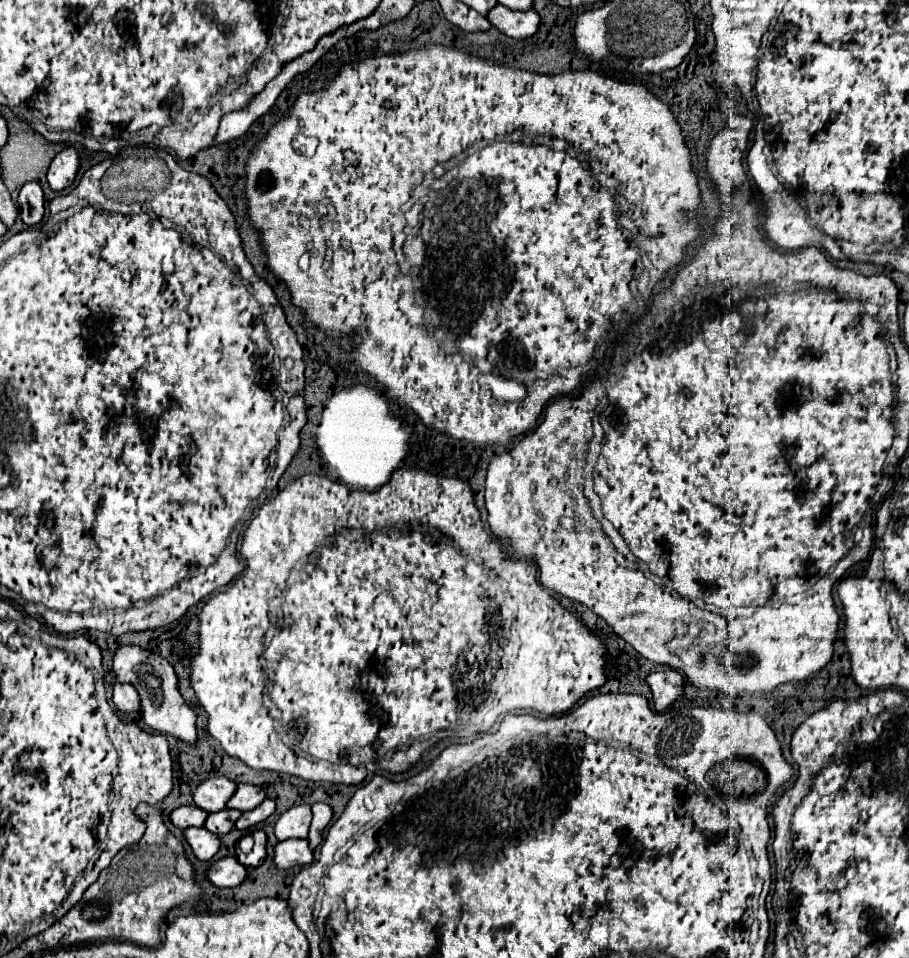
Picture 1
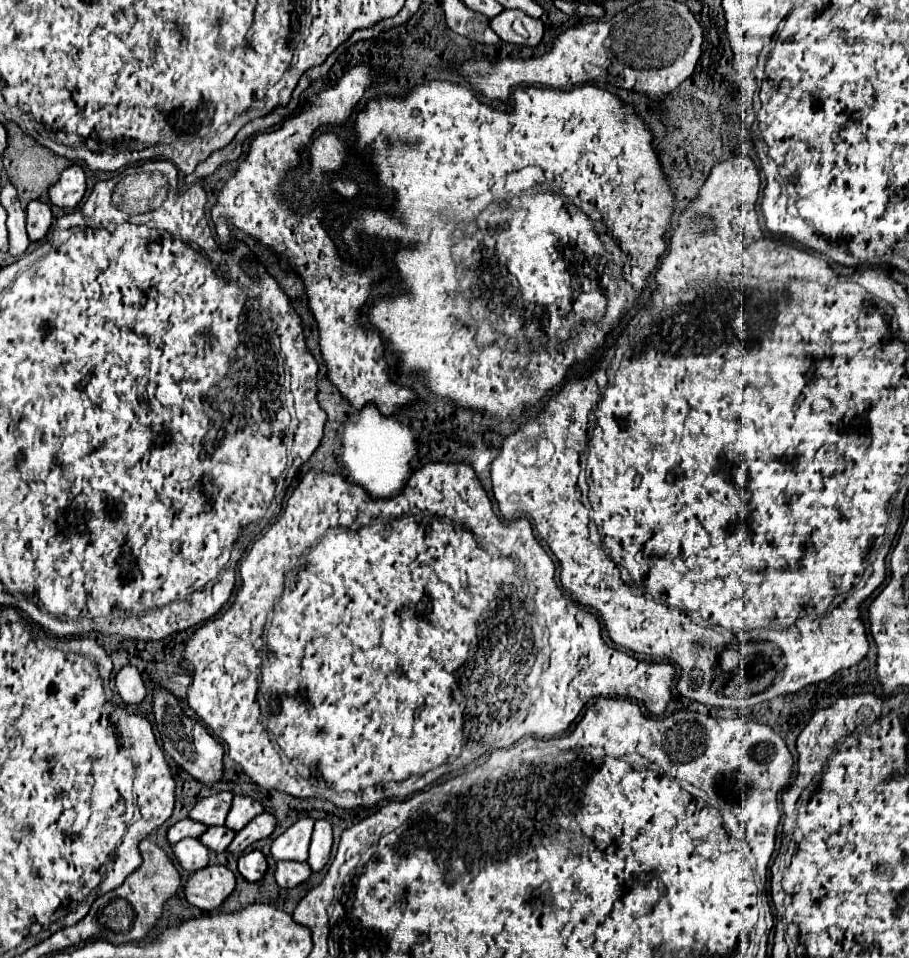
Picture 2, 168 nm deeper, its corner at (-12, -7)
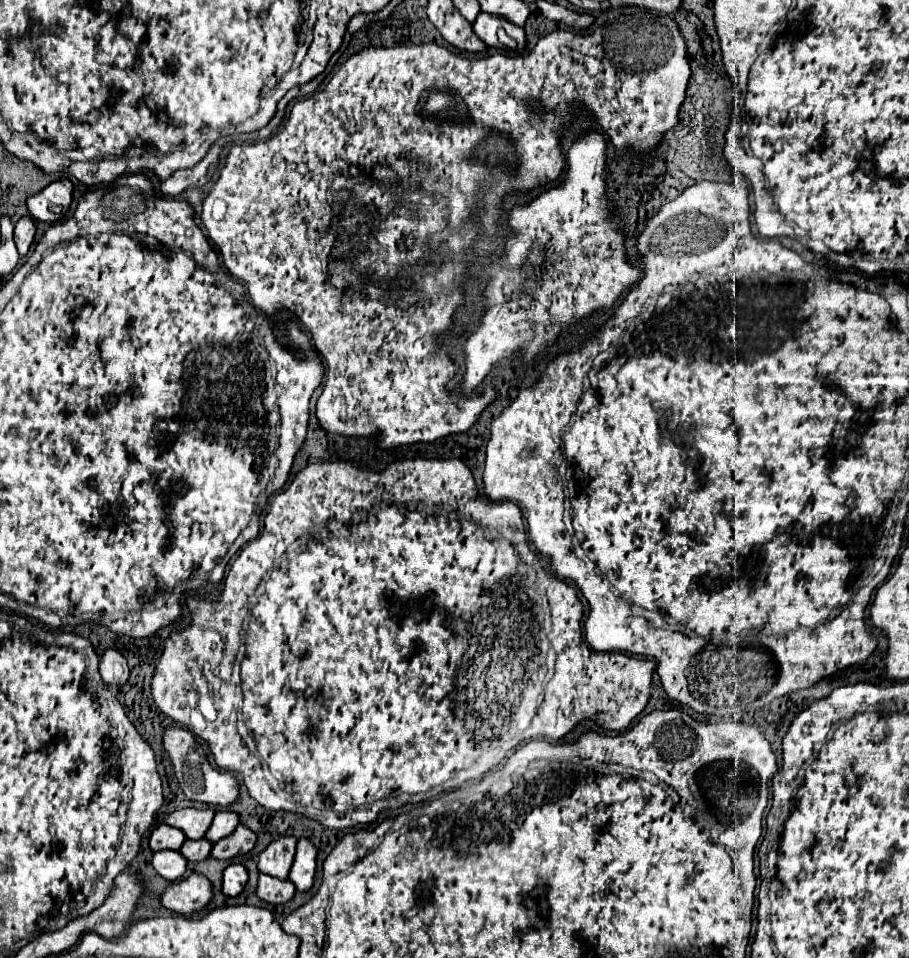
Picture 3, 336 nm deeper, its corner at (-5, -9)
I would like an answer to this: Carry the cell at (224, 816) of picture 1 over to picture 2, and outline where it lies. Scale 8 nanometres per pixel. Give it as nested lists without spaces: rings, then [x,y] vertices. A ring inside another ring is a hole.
[[[212,827],[212,829],[206,829],[204,835],[200,837],[200,843],[212,851],[218,851],[222,853],[234,839],[234,831],[230,831],[228,827]]]

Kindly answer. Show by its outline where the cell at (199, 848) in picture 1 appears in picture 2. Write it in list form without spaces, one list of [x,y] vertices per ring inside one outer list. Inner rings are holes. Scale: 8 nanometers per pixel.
[[[184,839],[172,847],[174,859],[190,873],[204,869],[208,865],[208,849],[200,845],[198,839]]]

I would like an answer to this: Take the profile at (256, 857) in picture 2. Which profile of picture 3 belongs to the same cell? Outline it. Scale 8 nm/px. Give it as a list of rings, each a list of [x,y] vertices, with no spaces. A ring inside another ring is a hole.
[[[233,863],[225,869],[223,873],[223,893],[229,895],[229,897],[235,897],[243,891],[245,883],[247,883],[247,869],[239,863]]]

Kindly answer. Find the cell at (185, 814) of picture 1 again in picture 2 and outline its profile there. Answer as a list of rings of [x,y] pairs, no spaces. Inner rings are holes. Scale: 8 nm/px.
[[[182,819],[182,821],[178,821],[176,825],[172,825],[168,829],[168,843],[174,845],[174,843],[186,839],[186,837],[198,839],[200,833],[204,833],[204,831],[206,831],[206,825],[200,825],[196,821],[192,821],[192,819]]]

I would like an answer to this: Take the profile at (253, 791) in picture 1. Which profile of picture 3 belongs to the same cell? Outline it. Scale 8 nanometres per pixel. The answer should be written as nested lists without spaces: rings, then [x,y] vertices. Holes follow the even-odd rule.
[[[227,809],[225,811],[217,811],[217,815],[215,815],[215,819],[213,819],[213,823],[211,823],[205,839],[209,839],[209,841],[215,843],[215,841],[227,837],[229,833],[233,833],[237,825],[239,825],[239,813],[227,811]]]

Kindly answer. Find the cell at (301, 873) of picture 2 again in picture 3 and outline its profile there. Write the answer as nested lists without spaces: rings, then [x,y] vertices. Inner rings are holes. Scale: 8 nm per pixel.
[[[259,875],[257,895],[273,905],[287,903],[295,893],[295,887],[289,879],[273,879],[271,875]]]

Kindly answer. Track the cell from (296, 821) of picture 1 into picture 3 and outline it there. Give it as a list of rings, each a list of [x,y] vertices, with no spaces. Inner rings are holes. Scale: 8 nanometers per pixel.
[[[283,835],[267,845],[267,849],[259,855],[259,871],[265,875],[273,875],[279,879],[285,879],[291,871],[293,857],[295,857],[295,847],[297,847],[297,837],[293,835]]]

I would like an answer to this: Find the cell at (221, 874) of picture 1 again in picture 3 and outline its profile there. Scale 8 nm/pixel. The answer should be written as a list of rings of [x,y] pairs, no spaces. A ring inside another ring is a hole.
[[[197,873],[181,879],[179,883],[169,885],[161,895],[163,907],[181,915],[199,913],[203,907],[207,907],[211,899],[213,899],[211,881],[205,875]]]

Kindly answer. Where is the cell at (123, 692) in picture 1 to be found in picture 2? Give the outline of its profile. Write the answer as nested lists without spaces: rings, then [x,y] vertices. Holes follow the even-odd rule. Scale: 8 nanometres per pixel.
[[[126,665],[116,673],[116,689],[126,703],[138,703],[144,699],[146,689],[136,667]]]

